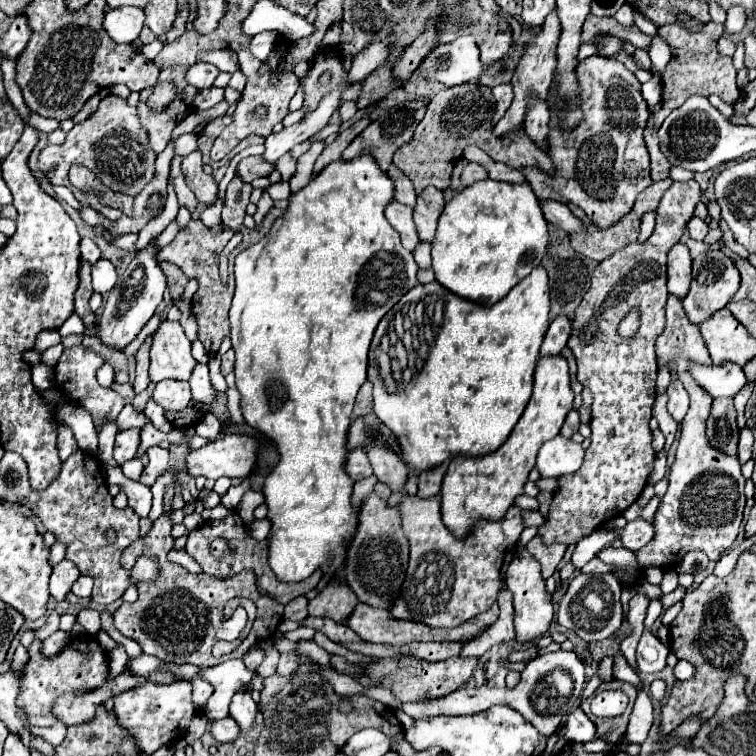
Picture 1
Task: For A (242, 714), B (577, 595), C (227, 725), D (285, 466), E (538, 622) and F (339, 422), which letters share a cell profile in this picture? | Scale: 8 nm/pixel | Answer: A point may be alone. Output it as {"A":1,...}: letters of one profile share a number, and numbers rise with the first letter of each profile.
{"A":1,"B":2,"C":3,"D":4,"E":5,"F":4}

